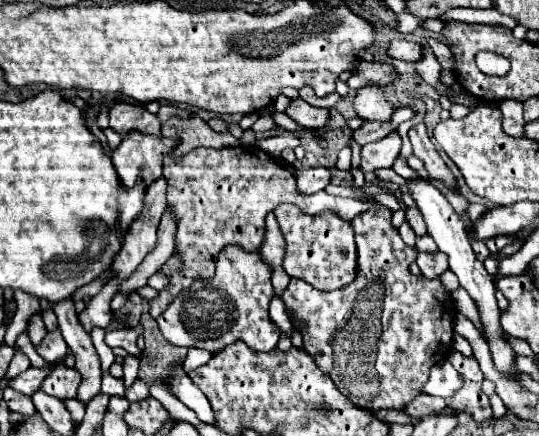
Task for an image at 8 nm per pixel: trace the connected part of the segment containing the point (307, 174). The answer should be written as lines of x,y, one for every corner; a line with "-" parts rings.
315,167
315,169
303,169
295,171
297,179
297,191
303,195
313,195
329,185
329,169
327,167

